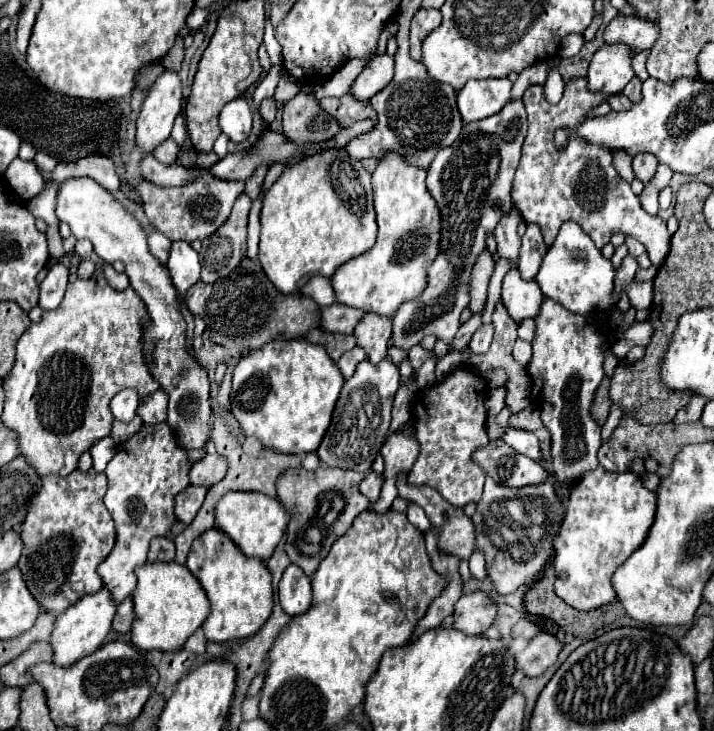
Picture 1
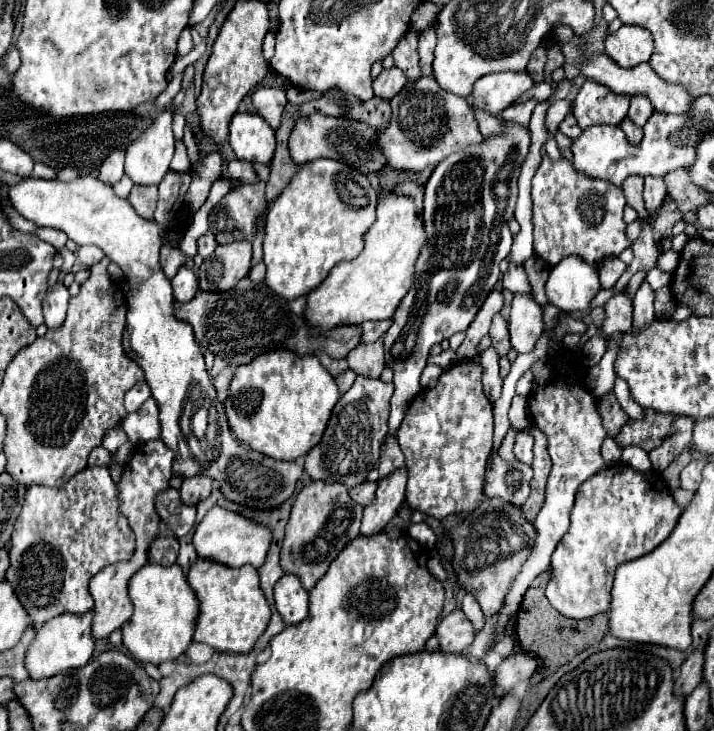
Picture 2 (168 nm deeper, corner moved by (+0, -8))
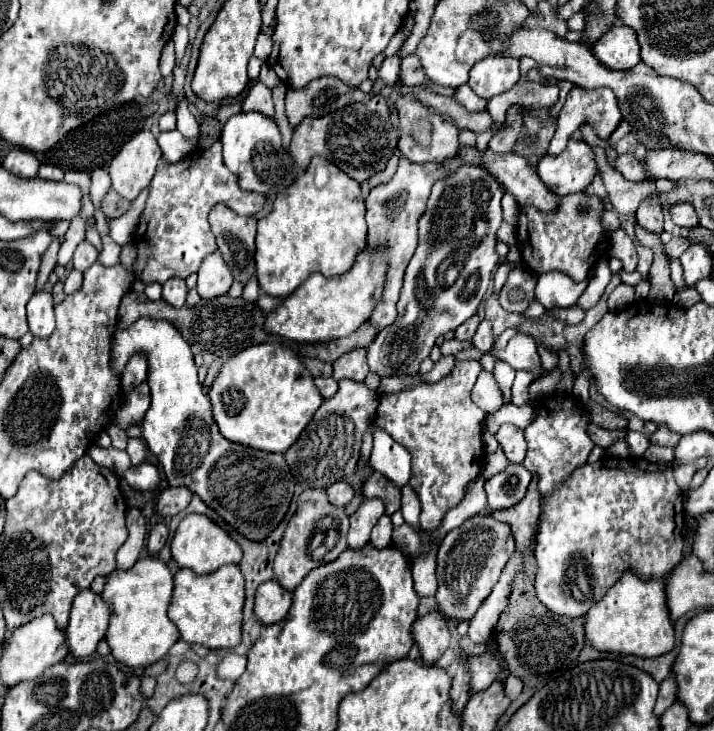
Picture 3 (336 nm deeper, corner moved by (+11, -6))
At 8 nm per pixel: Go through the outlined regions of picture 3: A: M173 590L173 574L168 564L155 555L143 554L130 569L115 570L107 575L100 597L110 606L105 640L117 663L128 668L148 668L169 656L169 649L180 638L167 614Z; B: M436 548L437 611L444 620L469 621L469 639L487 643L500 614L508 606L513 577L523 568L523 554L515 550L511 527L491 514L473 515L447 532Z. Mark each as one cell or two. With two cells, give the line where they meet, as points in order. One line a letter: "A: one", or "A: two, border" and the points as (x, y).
A: one
B: two, border (515, 550), (509, 556), (497, 581), (479, 604), (469, 621)

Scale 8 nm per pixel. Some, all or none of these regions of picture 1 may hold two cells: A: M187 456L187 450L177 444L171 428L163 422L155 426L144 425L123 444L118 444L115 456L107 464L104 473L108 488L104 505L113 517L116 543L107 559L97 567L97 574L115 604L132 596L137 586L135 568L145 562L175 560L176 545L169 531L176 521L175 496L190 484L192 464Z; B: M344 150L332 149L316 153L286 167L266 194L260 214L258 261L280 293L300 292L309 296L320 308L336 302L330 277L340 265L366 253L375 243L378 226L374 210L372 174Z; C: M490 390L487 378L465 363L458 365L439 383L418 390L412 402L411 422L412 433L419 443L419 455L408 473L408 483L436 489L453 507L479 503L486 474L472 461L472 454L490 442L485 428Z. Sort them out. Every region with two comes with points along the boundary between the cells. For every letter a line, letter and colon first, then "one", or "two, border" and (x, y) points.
A: two, border (168, 535), (156, 536), (149, 543), (147, 550), (148, 561)
B: two, border (329, 278), (321, 275), (312, 275), (299, 290)
C: one

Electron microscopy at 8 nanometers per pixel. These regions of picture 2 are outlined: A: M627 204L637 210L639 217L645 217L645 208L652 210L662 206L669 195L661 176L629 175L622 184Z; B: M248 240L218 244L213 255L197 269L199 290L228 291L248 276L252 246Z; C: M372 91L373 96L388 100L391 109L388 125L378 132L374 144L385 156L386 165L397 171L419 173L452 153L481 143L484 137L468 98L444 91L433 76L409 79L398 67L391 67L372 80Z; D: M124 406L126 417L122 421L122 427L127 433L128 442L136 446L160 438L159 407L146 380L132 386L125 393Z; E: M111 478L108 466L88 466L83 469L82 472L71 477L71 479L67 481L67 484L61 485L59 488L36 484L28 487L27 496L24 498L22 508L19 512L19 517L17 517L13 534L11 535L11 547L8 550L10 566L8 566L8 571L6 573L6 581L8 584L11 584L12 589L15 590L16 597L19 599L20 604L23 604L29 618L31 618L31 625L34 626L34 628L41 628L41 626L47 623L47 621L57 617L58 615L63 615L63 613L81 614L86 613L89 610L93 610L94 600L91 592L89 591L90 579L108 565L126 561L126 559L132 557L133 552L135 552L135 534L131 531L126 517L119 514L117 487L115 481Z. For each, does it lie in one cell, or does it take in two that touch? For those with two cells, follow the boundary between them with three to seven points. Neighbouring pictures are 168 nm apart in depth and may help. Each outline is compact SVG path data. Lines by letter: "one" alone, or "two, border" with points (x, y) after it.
A: two, border (644, 177), (641, 196), (646, 207)
B: one
C: two, border (409, 79), (399, 90), (388, 100)
D: two, border (152, 396), (133, 412), (126, 414)
E: one

